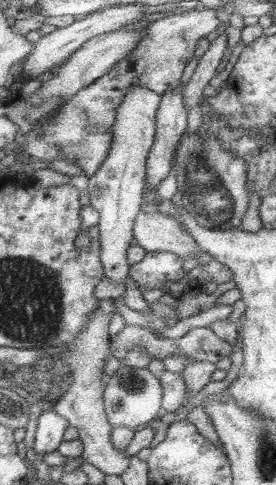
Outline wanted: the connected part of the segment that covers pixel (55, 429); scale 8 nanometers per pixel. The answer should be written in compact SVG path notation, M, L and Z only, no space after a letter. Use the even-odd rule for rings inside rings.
M54 410L38 413L37 430L34 441L34 449L38 457L48 452L58 450L64 442L64 434L70 423L65 416Z

